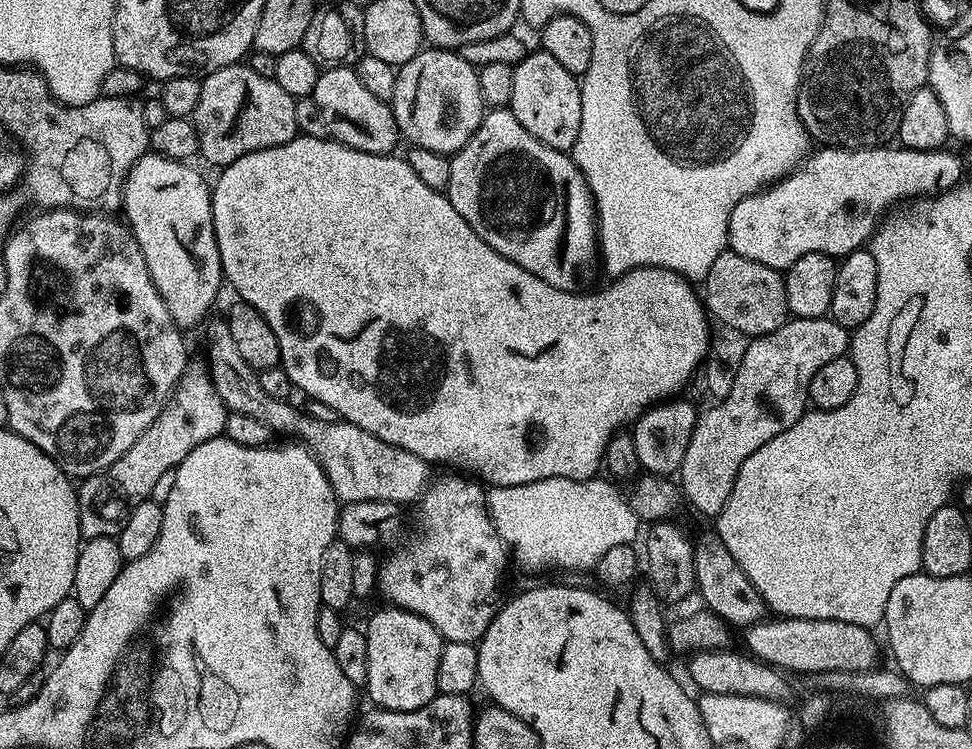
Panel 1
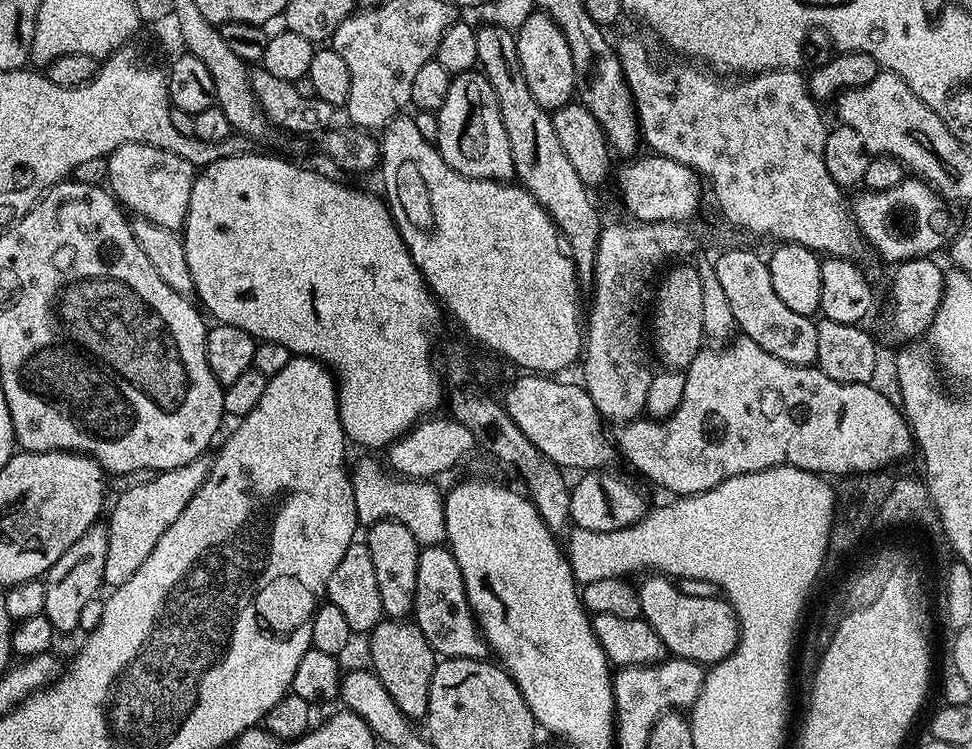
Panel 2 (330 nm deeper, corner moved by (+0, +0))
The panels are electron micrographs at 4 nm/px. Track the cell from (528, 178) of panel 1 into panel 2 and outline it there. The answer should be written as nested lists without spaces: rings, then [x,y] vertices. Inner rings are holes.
[[[479,70],[458,72],[452,76],[450,90],[446,90],[446,102],[436,113],[438,138],[434,142],[442,158],[458,174],[479,180],[511,181],[514,162],[510,154],[510,142],[506,138],[506,126],[502,126],[502,114],[498,98],[490,82]]]

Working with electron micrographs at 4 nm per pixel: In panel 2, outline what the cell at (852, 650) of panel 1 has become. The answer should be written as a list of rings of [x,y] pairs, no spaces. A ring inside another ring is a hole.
[[[663,574],[649,577],[649,580],[639,581],[638,584],[640,615],[654,630],[654,634],[662,638],[665,649],[673,657],[705,666],[727,661],[728,655],[740,643],[740,620],[731,603],[724,598],[715,600],[712,596],[683,592],[679,583]]]

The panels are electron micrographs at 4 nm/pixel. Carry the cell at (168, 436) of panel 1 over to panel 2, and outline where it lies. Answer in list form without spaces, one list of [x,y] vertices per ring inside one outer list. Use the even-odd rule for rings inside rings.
[[[97,522],[50,566],[50,570],[43,577],[46,586],[46,602],[43,615],[52,624],[57,633],[76,632],[79,629],[79,618],[85,605],[97,599],[96,591],[104,584],[104,571],[106,570],[106,546],[108,545],[108,530],[103,523]]]

